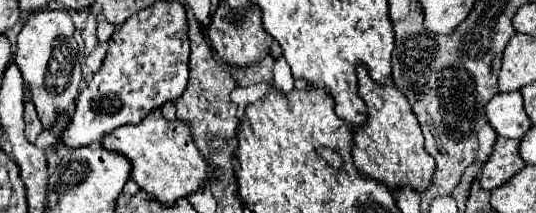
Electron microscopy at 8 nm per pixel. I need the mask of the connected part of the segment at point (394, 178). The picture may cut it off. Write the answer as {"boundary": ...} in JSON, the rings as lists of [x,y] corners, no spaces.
{"boundary":[[[358,67],[358,95],[368,107],[368,123],[354,131],[352,159],[360,175],[386,185],[390,191],[410,187],[414,191],[426,191],[432,185],[436,163],[424,149],[422,129],[412,113],[406,97],[396,89],[392,81],[378,85],[368,75],[366,67]]]}

